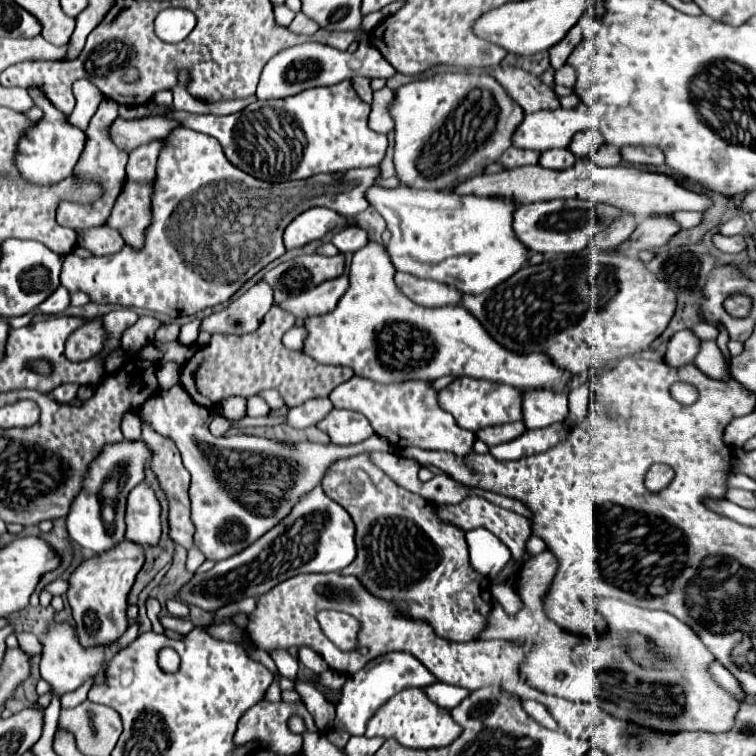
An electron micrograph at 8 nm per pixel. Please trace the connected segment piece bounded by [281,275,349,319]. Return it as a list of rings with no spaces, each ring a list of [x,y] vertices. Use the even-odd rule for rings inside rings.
[[[339,275],[335,279],[327,279],[325,283],[317,285],[311,291],[305,291],[303,295],[297,295],[295,299],[283,301],[281,307],[291,311],[297,319],[309,315],[323,315],[335,309],[337,301],[347,291],[347,287],[349,287],[349,275]]]

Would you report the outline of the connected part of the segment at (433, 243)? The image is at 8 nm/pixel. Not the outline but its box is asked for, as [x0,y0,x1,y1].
[367,185,529,295]

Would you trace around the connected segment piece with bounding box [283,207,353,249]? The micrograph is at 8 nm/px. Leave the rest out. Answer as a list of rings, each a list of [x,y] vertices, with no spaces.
[[[313,207],[309,211],[303,211],[301,215],[297,215],[285,229],[285,247],[287,249],[295,249],[301,247],[309,241],[321,239],[327,231],[335,229],[335,227],[345,227],[345,225],[353,225],[347,217],[339,215],[337,211],[331,211],[327,207]]]

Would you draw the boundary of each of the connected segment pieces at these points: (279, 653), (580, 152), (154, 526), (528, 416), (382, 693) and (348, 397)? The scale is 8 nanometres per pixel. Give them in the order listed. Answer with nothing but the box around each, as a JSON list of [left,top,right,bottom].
[[271,649,297,681],[569,129,603,157],[127,483,161,545],[523,391,569,429],[335,653,435,735],[329,377,475,459]]

